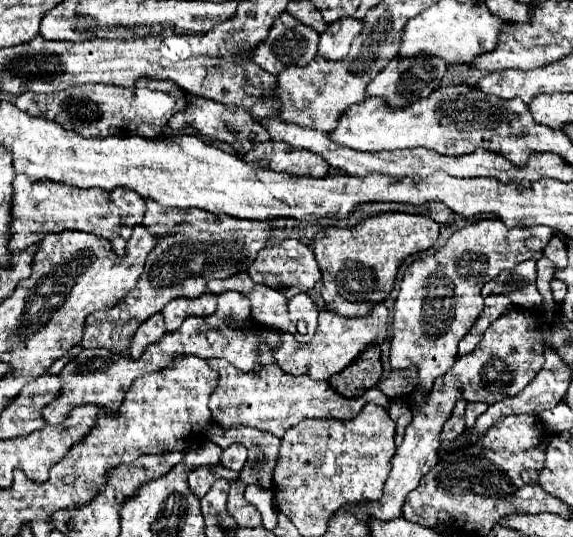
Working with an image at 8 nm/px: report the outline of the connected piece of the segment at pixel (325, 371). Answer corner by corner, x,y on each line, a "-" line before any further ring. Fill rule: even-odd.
383,303
373,305
373,311
367,317
351,317
351,319
339,317
333,311
323,309
319,313
319,325
317,325
315,339
311,343
303,345
303,343
297,343
293,335
285,333
283,345
279,349
275,349
275,361
285,373
309,375
315,381
327,381
331,375
341,373
355,359
359,359
359,355
367,347
371,347
371,345
381,347
383,343
387,343
389,341
387,329
389,329
389,309

